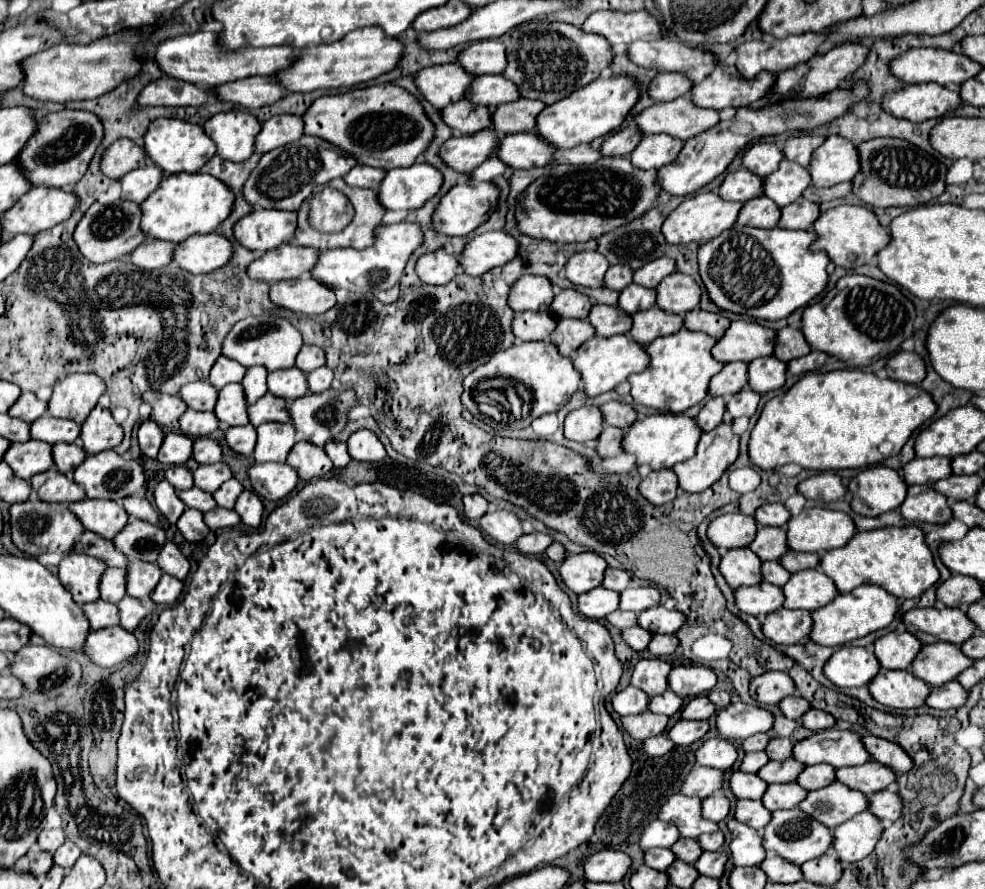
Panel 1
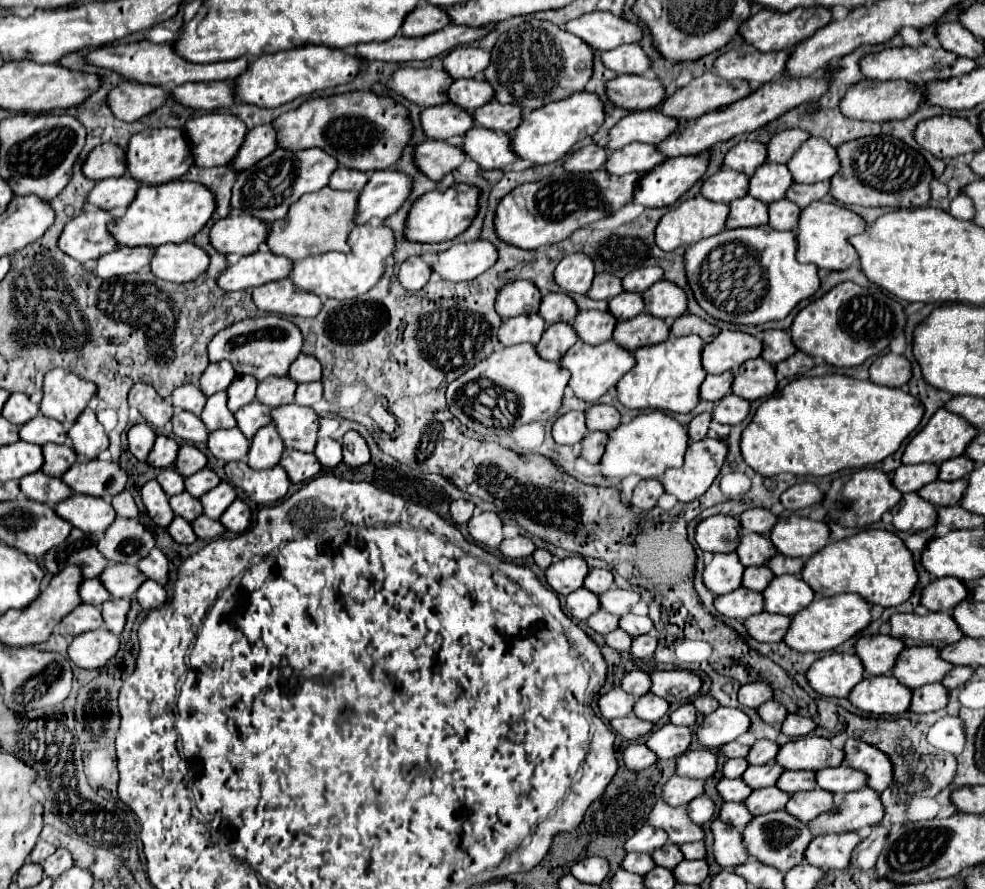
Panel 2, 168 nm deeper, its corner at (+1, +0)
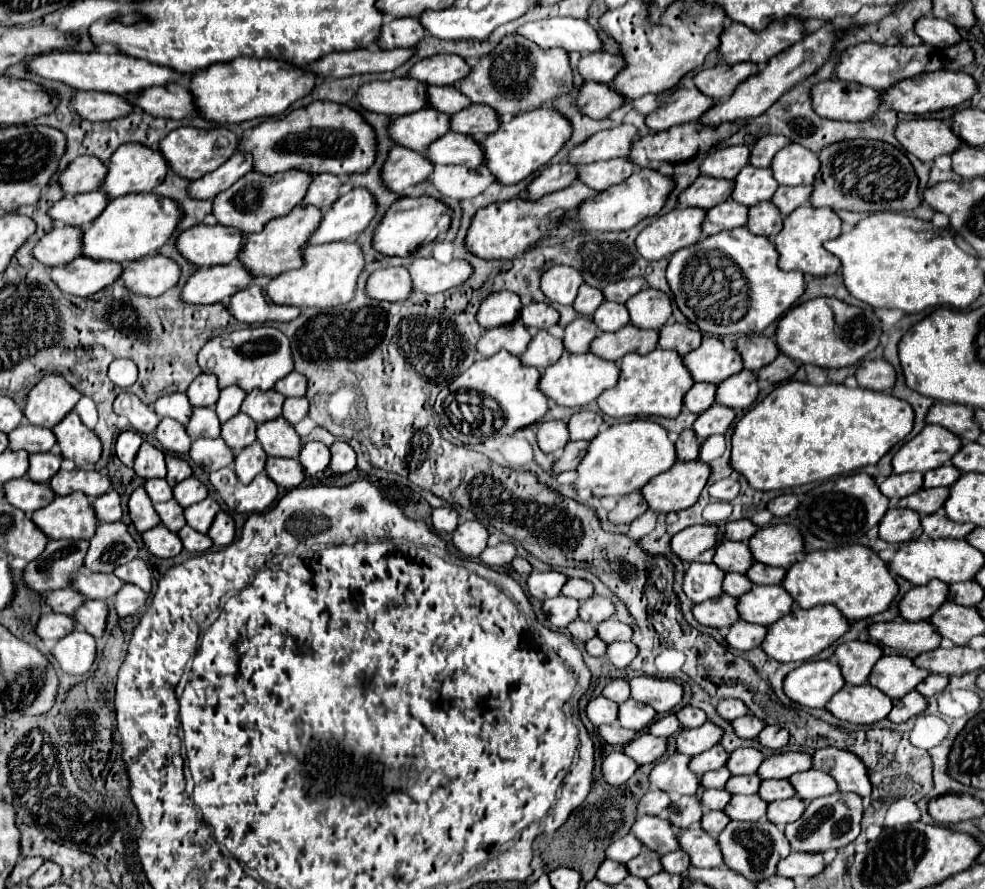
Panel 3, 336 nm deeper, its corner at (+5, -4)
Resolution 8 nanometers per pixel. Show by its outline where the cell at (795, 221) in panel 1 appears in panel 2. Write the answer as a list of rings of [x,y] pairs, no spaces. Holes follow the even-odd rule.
[[[787,198],[769,204],[769,226],[775,230],[795,230],[801,208]]]

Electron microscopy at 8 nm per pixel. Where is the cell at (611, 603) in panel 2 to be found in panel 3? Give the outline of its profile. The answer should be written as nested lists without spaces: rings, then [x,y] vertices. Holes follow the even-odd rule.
[[[591,596],[591,598],[583,600],[583,604],[579,608],[579,618],[585,622],[591,622],[595,626],[613,616],[615,616],[615,604],[605,596]]]

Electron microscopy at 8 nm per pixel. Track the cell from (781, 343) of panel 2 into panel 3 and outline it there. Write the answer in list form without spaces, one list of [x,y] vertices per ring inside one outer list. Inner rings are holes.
[[[743,336],[737,340],[735,348],[743,356],[745,368],[751,372],[759,372],[779,356],[777,344],[767,336]]]

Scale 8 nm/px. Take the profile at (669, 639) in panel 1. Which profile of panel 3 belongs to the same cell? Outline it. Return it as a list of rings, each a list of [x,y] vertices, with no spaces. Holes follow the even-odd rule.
[[[613,642],[609,644],[609,650],[607,650],[607,658],[617,668],[627,668],[637,654],[639,654],[639,648],[633,642]]]

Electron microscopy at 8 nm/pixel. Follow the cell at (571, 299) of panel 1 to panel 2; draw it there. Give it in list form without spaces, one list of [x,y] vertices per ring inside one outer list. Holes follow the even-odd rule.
[[[559,292],[559,294],[547,294],[541,298],[541,306],[539,306],[539,316],[547,322],[547,324],[555,324],[555,322],[569,322],[577,316],[577,306],[575,302]]]

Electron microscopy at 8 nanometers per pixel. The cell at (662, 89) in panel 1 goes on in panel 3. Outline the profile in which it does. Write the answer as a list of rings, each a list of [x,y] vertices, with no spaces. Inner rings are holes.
[[[585,82],[577,98],[579,110],[595,120],[607,118],[623,104],[627,104],[627,98],[623,98],[617,90],[613,90],[613,86],[599,84],[599,82]]]

